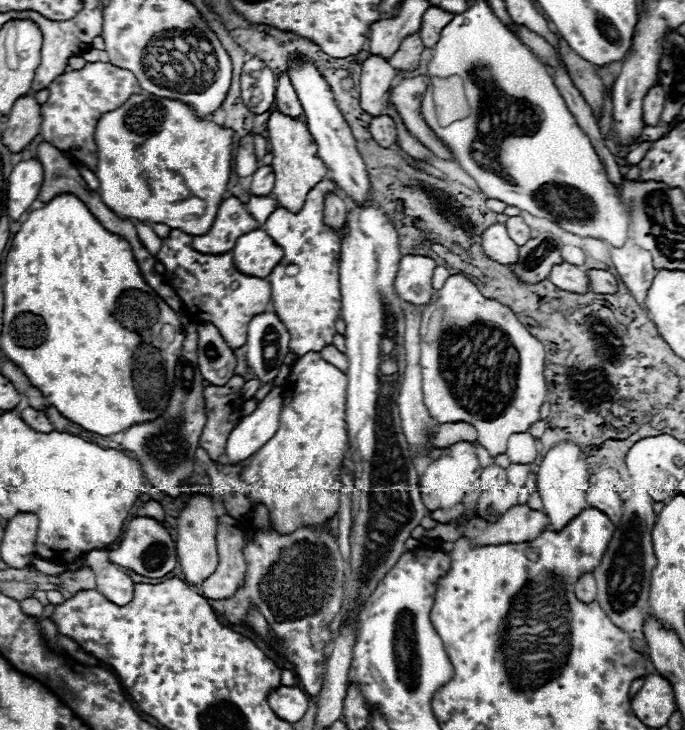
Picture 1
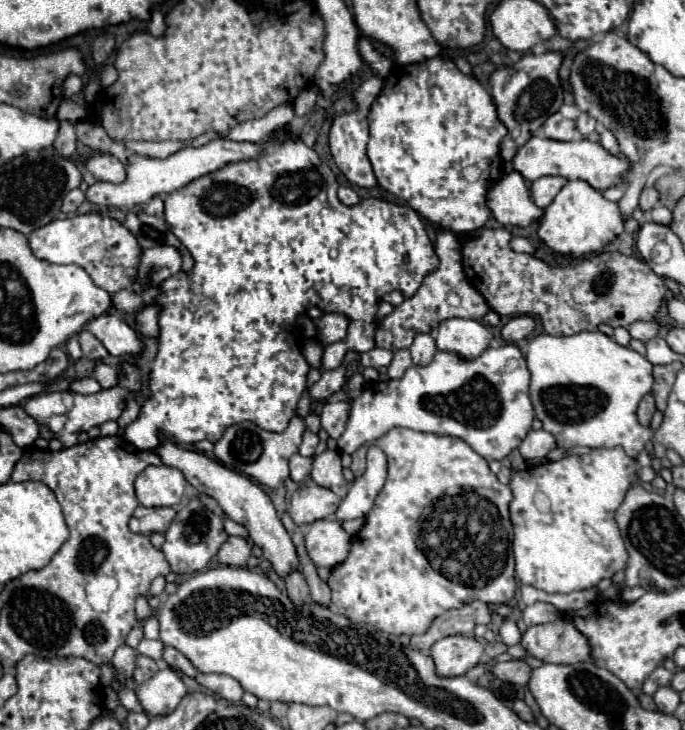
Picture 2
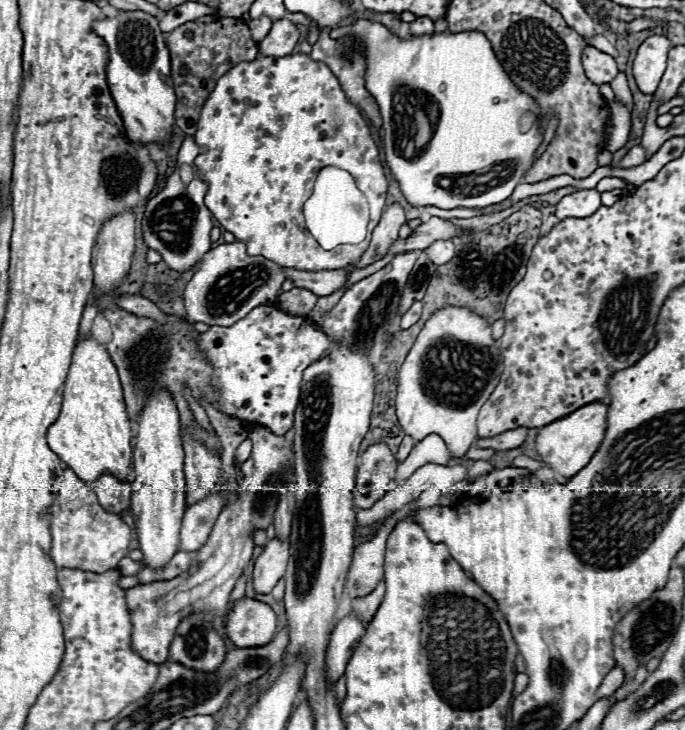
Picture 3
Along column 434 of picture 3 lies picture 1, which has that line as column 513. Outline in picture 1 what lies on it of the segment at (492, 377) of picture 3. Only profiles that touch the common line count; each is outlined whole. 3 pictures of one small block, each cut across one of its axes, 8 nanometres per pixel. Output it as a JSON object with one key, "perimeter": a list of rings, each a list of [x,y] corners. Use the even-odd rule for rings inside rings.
{"perimeter":[[[464,274],[450,276],[444,286],[434,292],[430,304],[422,312],[420,366],[422,394],[430,416],[438,422],[472,424],[478,430],[478,444],[482,444],[490,456],[504,454],[512,434],[528,432],[528,428],[540,420],[540,406],[548,392],[544,380],[544,346],[526,330],[508,306],[484,298],[478,286]]]}

